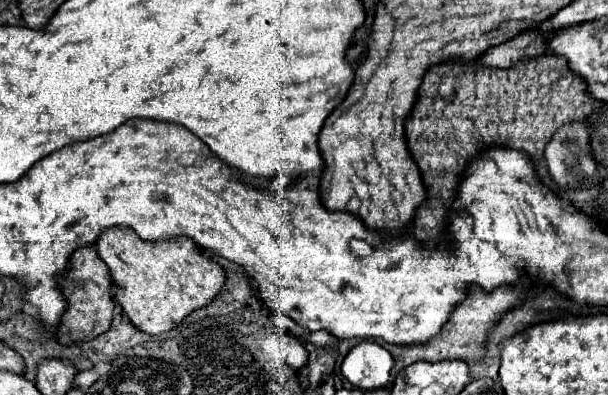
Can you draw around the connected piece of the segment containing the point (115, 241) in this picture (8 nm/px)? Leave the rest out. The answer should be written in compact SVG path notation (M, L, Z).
M113 226L95 240L97 254L107 262L115 284L115 300L129 320L147 334L163 334L197 308L207 306L225 284L223 268L211 258L199 254L191 238L167 238L147 242L131 228Z

